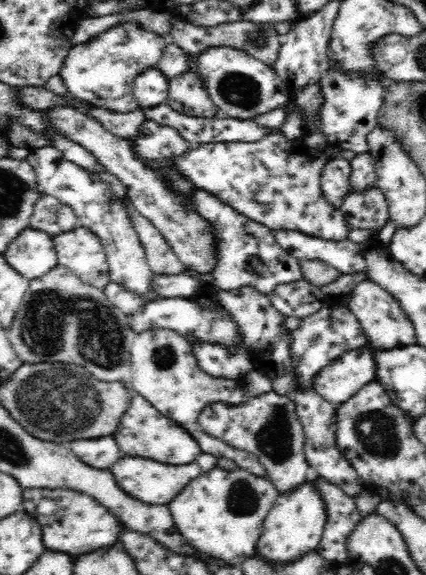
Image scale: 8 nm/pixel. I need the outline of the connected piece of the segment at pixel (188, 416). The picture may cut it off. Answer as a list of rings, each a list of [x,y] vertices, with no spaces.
[[[148,329],[138,333],[131,348],[132,389],[142,395],[150,405],[160,414],[172,418],[182,428],[192,432],[192,438],[200,444],[202,452],[214,454],[216,458],[234,460],[240,469],[244,469],[256,476],[265,477],[266,469],[262,467],[258,457],[230,446],[216,437],[210,438],[198,424],[198,415],[209,404],[215,402],[240,404],[244,398],[244,380],[225,379],[212,376],[196,365],[196,357],[192,353],[192,345],[188,343],[188,336],[181,335],[172,329]]]

